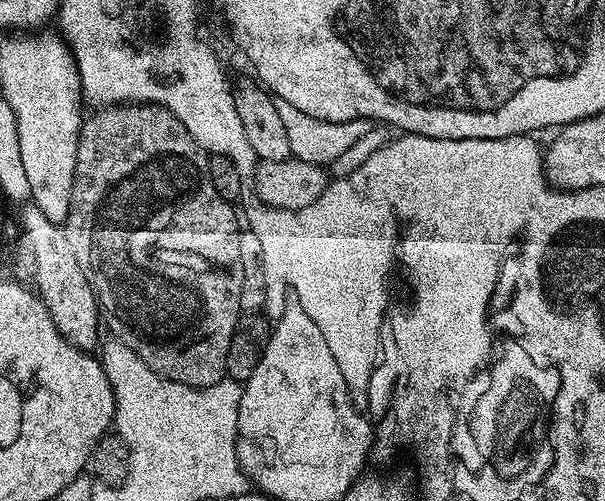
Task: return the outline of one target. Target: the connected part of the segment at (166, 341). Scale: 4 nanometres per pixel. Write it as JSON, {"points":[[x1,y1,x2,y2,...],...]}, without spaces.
{"points":[[126,103,124,105,107,105,93,111,93,114,86,116,81,122,81,134,79,135,79,143,77,144,77,154,75,155,75,179,71,187,71,199,69,200,69,214,63,226,67,240,71,242,75,260,79,263,79,267,83,267,83,271,89,280,89,286,93,288,93,294,97,296,97,304,103,314,104,324,107,326,116,340,122,341,127,347,131,347,131,351,135,351,135,355,139,355,139,359,143,359,143,363,147,363,147,367,151,367,151,371,155,371,160,377,165,377,169,381,178,381,184,385,190,385,192,389,206,389,215,383,219,383,226,376,225,364,227,363,227,351,231,347,231,335,235,331,235,323,242,314,240,307,240,285,243,283,243,266,240,262,239,255,239,237,242,232,242,226,237,226,237,217,239,221,239,213,233,210,234,206,230,202,225,201,209,180,209,157,204,149,201,149,195,143,195,139,191,139,191,135,187,131,187,127,183,127,183,123,179,123,179,119,175,119,175,115,170,109,164,105,147,105,144,103]]}

